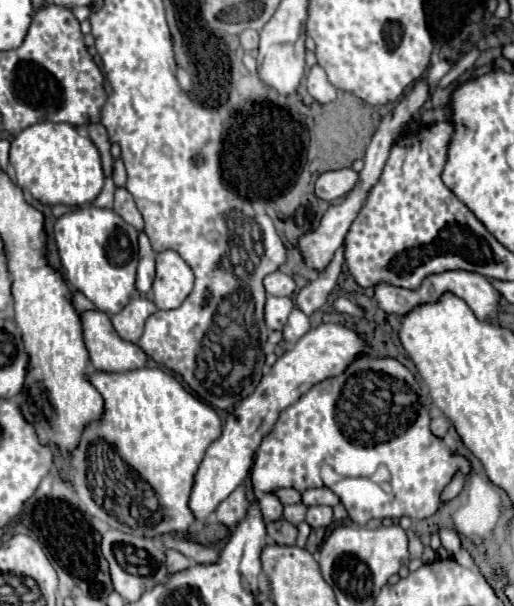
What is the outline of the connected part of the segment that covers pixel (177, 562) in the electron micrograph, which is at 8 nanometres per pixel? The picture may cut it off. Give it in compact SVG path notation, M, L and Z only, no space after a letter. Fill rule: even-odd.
M166 550L166 556L168 556L168 562L166 562L168 564L168 570L172 570L172 572L186 570L190 566L190 560L184 554L176 552L176 550Z

